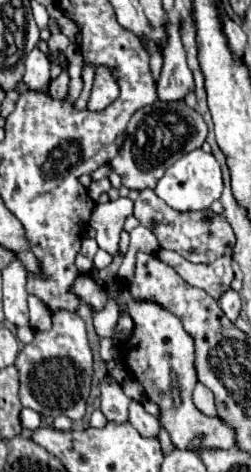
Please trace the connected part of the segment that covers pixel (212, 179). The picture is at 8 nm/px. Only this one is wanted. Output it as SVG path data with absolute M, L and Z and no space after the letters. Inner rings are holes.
M202 149L190 151L182 159L178 159L172 167L166 169L164 177L156 185L156 195L166 201L176 211L198 211L208 209L212 201L222 195L222 171L212 153L204 153Z

